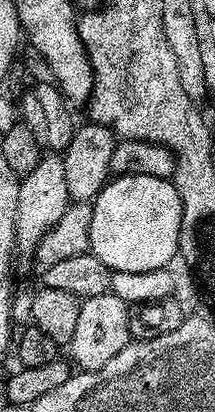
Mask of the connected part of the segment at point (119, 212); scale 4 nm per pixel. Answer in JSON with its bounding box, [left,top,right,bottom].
[89,176,183,272]

